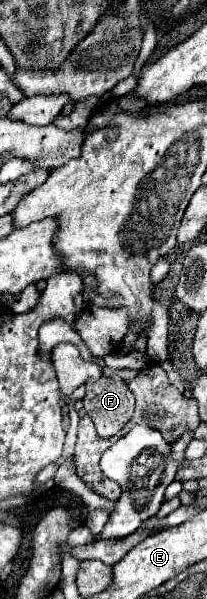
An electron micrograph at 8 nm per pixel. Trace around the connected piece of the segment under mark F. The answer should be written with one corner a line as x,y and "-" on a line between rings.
101,376
95,382
89,380
85,386
87,394
83,398
83,408
95,422
97,434
101,438
117,436
133,416
135,398
129,386
117,376

